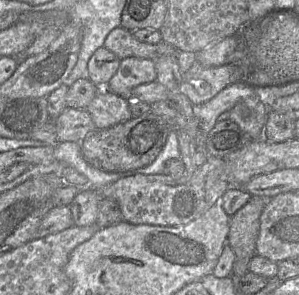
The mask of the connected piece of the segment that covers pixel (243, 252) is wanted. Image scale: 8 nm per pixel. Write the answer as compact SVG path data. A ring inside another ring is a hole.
M252 196L250 200L236 213L229 217L229 234L227 243L235 253L235 258L251 260L256 255L256 240L260 228L260 216L270 198Z

